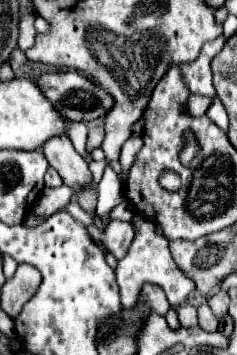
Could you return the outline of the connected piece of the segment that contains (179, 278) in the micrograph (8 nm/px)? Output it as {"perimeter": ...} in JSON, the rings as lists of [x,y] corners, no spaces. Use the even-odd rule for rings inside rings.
{"perimeter":[[[135,215],[133,225],[135,225],[133,245],[131,245],[129,253],[117,261],[117,267],[115,267],[121,305],[131,307],[137,301],[137,295],[139,295],[143,283],[155,283],[155,285],[163,287],[169,303],[173,307],[179,307],[185,301],[185,297],[195,289],[193,281],[177,267],[177,263],[173,263],[173,257],[169,255],[169,241],[163,235],[155,233],[155,225],[151,219]]]}

